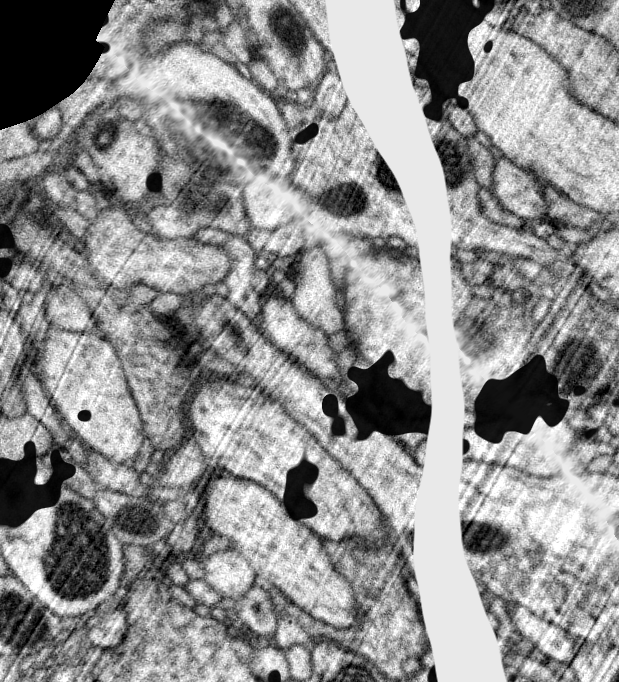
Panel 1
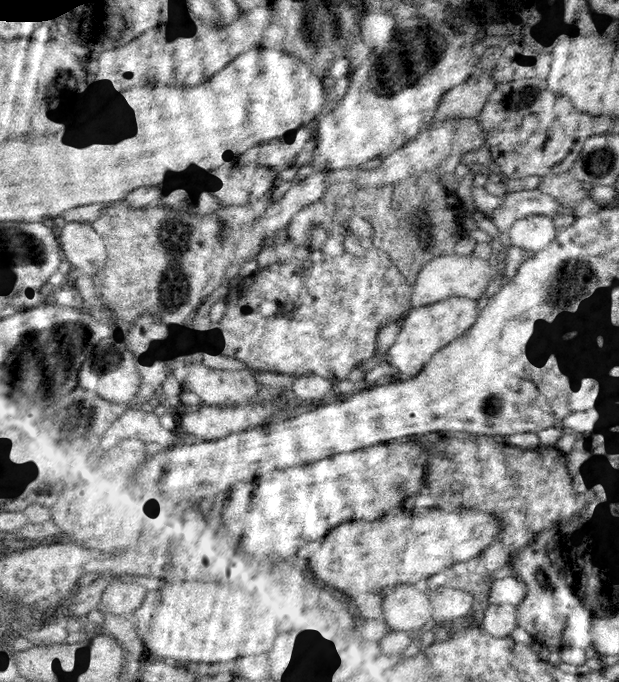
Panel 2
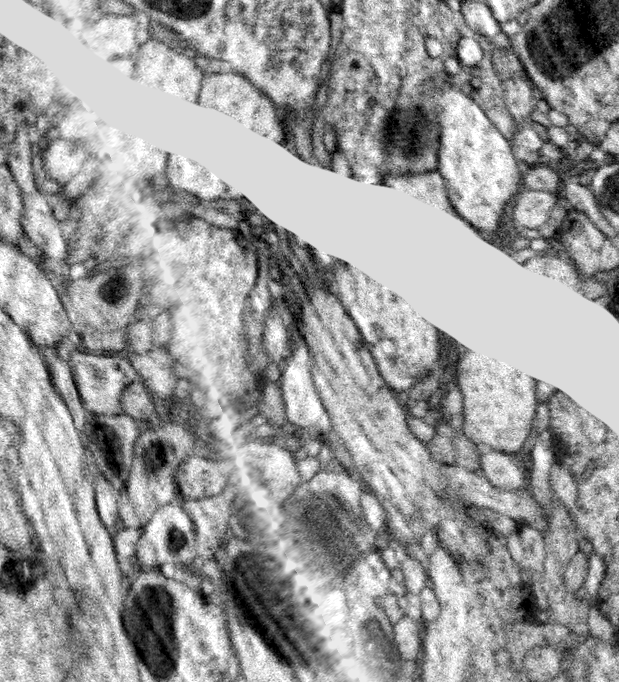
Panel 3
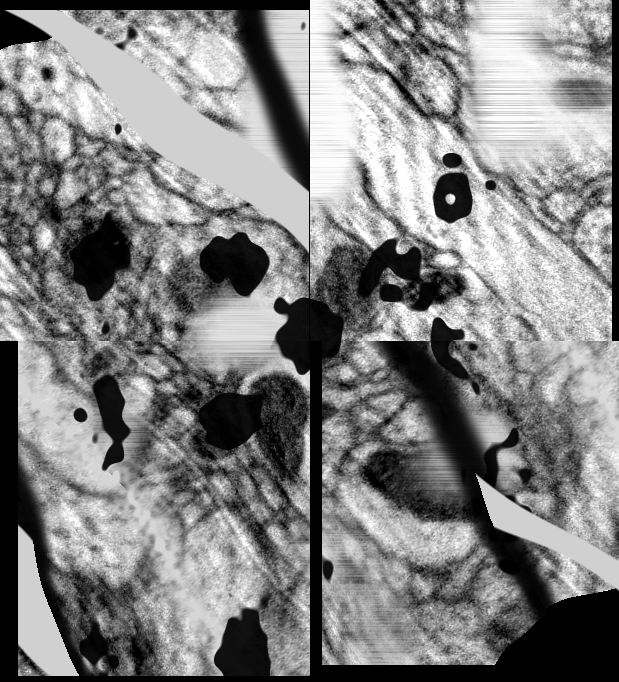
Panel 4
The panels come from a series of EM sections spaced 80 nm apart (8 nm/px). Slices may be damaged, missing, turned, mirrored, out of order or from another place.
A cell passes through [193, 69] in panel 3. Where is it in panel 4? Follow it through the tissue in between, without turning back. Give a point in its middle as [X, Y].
[153, 204]

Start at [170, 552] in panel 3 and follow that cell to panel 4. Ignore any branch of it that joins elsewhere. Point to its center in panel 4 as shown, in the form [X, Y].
[564, 202]

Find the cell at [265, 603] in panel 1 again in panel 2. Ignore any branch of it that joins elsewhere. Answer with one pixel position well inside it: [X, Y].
[449, 603]

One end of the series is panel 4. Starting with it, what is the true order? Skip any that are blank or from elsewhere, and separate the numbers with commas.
4, 1, 2, 3

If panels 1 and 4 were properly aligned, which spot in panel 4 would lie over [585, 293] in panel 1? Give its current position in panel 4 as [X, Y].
[80, 322]

